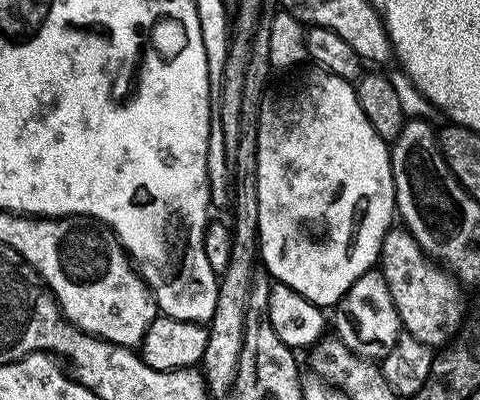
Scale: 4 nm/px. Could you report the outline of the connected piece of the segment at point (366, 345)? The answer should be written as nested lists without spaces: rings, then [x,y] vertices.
[[[372,271],[361,275],[361,279],[357,279],[341,298],[334,313],[334,336],[338,337],[341,343],[345,343],[349,351],[366,361],[382,362],[383,358],[389,355],[389,351],[393,351],[401,336],[397,307],[389,295],[382,272]]]

